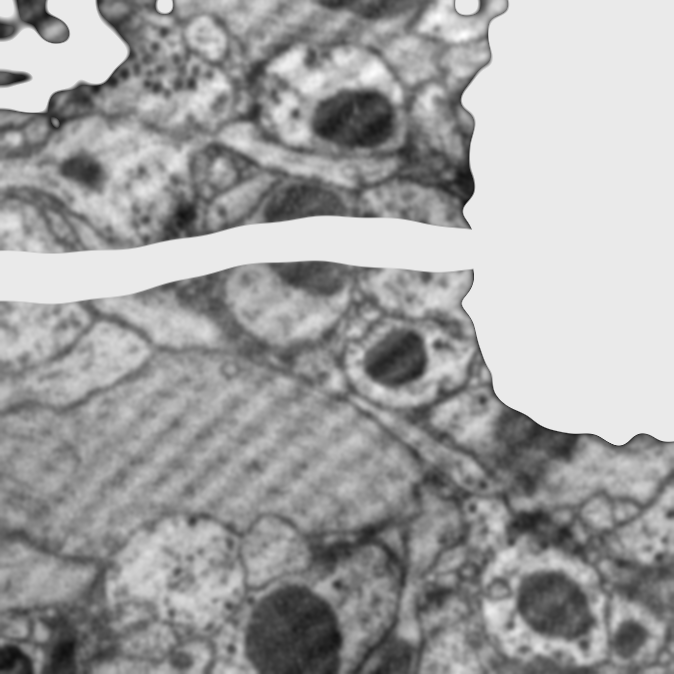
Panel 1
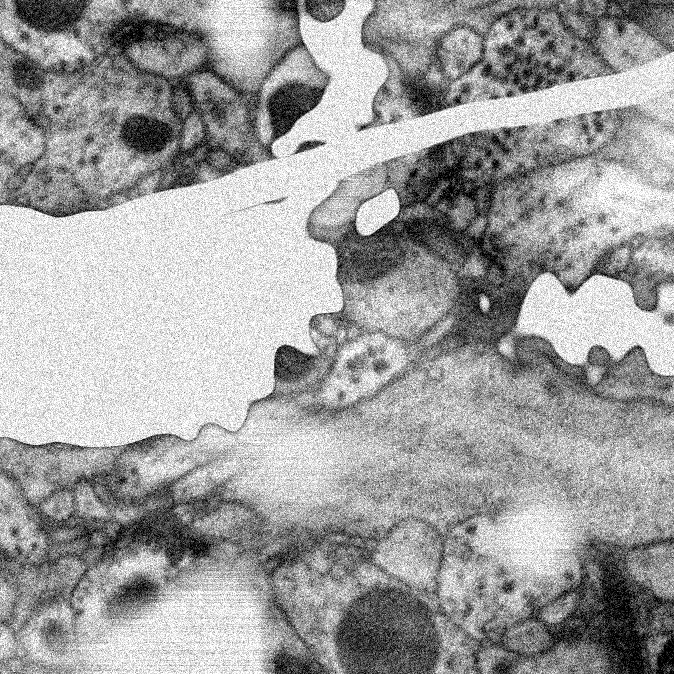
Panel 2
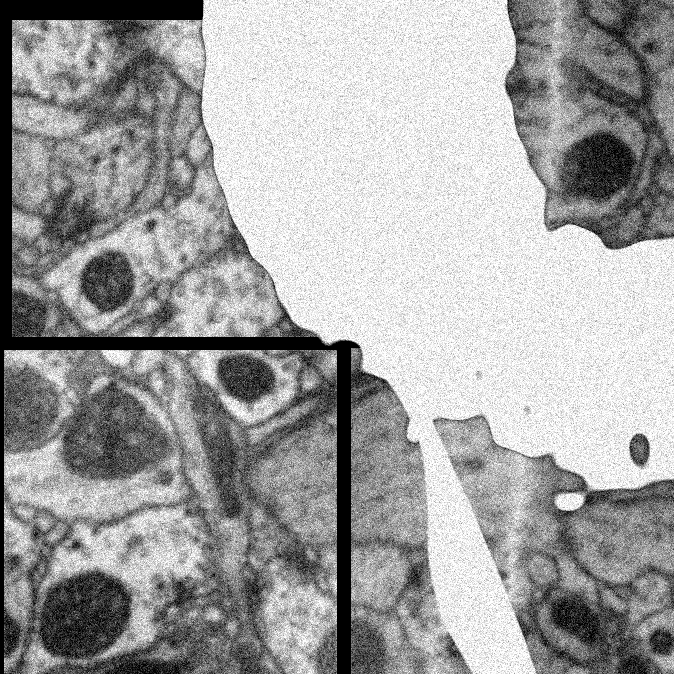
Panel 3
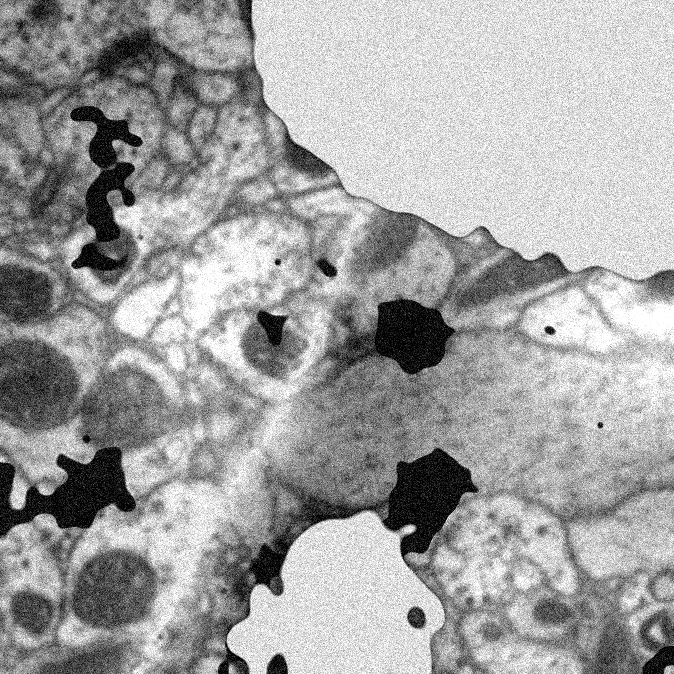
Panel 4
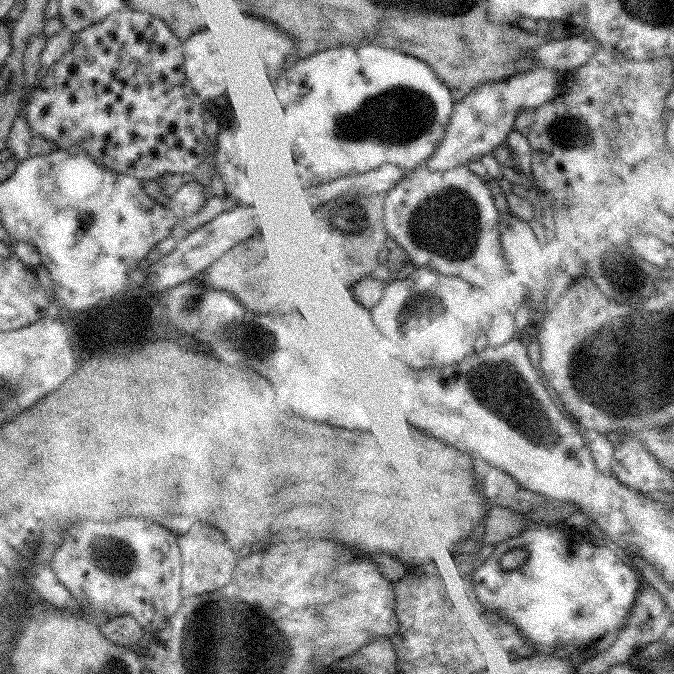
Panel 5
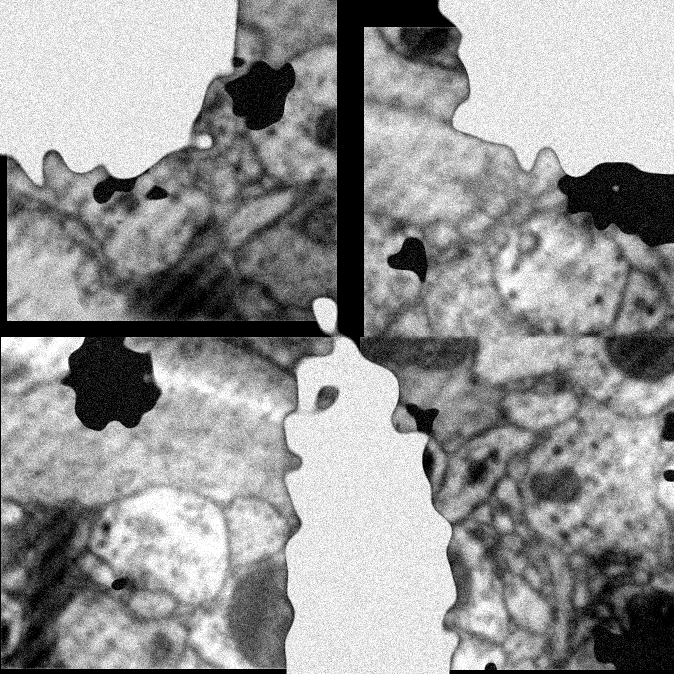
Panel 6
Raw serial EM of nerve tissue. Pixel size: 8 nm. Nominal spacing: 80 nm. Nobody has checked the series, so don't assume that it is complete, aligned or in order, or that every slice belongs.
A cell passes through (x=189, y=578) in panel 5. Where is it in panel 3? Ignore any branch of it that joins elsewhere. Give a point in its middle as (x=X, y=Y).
(x=375, y=575)

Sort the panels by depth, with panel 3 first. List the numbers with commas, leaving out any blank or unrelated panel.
3, 4, 1, 2, 6, 5

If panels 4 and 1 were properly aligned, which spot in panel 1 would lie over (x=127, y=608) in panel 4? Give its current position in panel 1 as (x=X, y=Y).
(x=543, y=623)

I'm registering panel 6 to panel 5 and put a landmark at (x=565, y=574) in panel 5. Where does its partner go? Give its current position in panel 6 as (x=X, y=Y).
(x=564, y=265)

